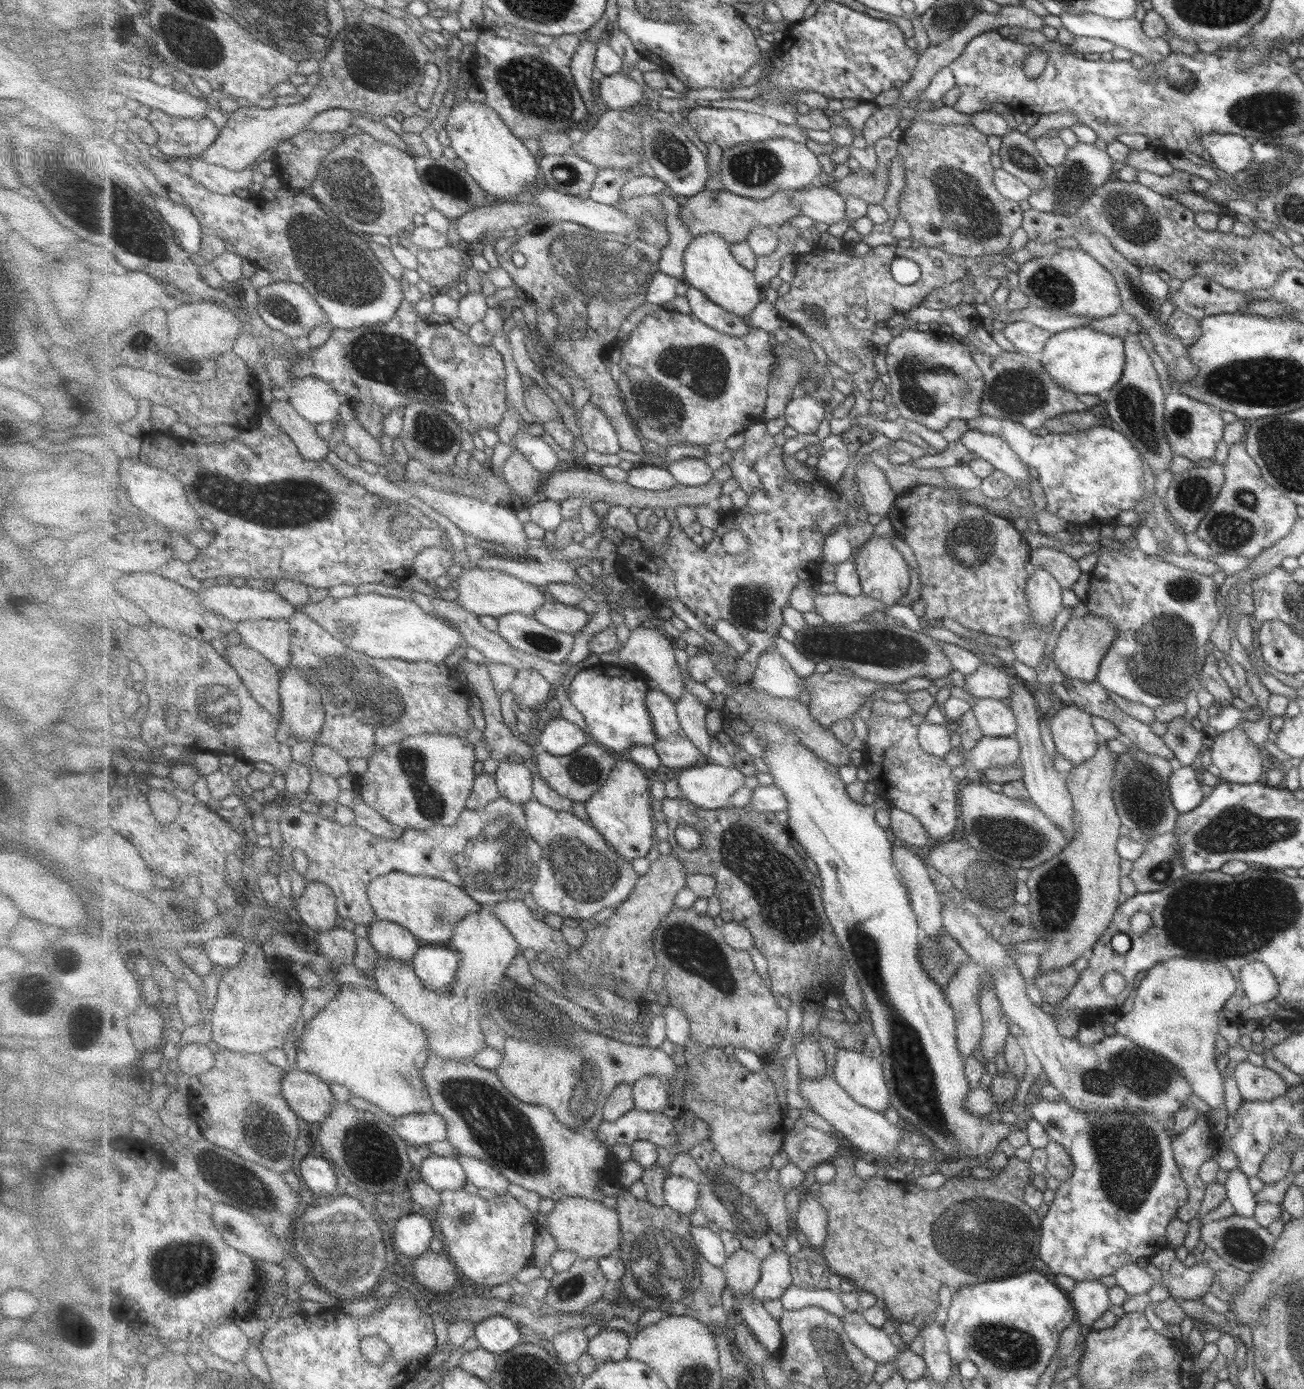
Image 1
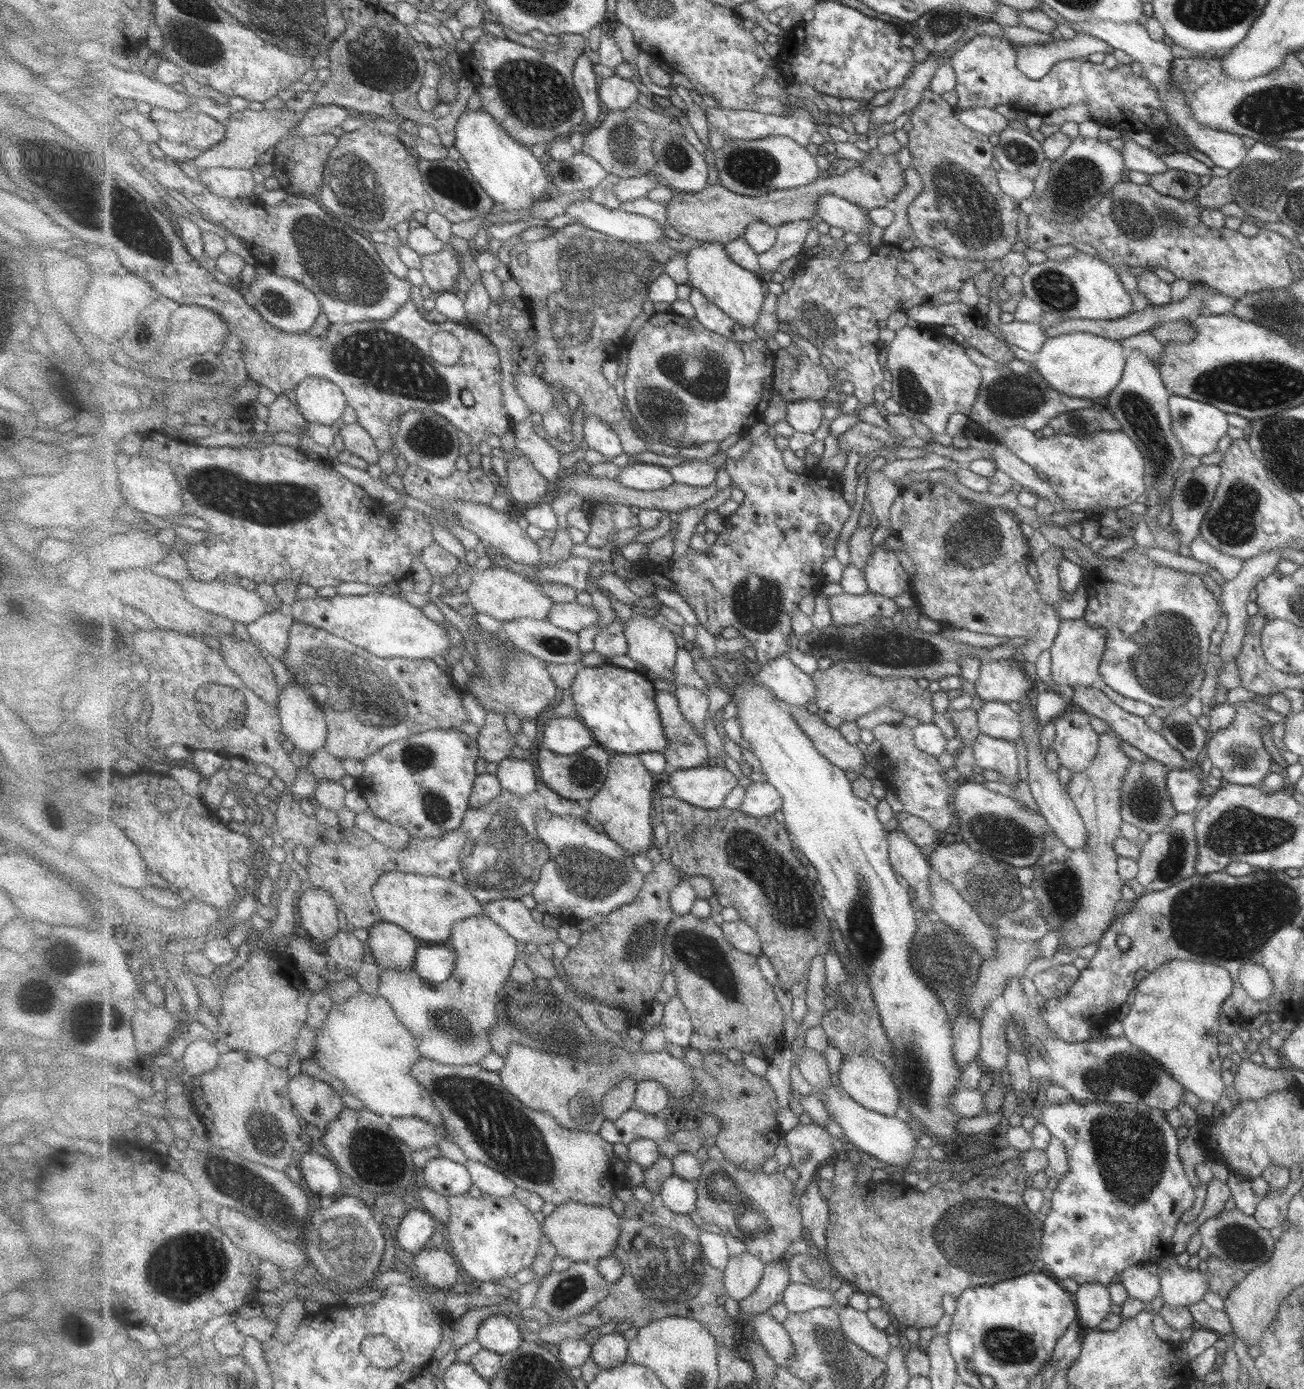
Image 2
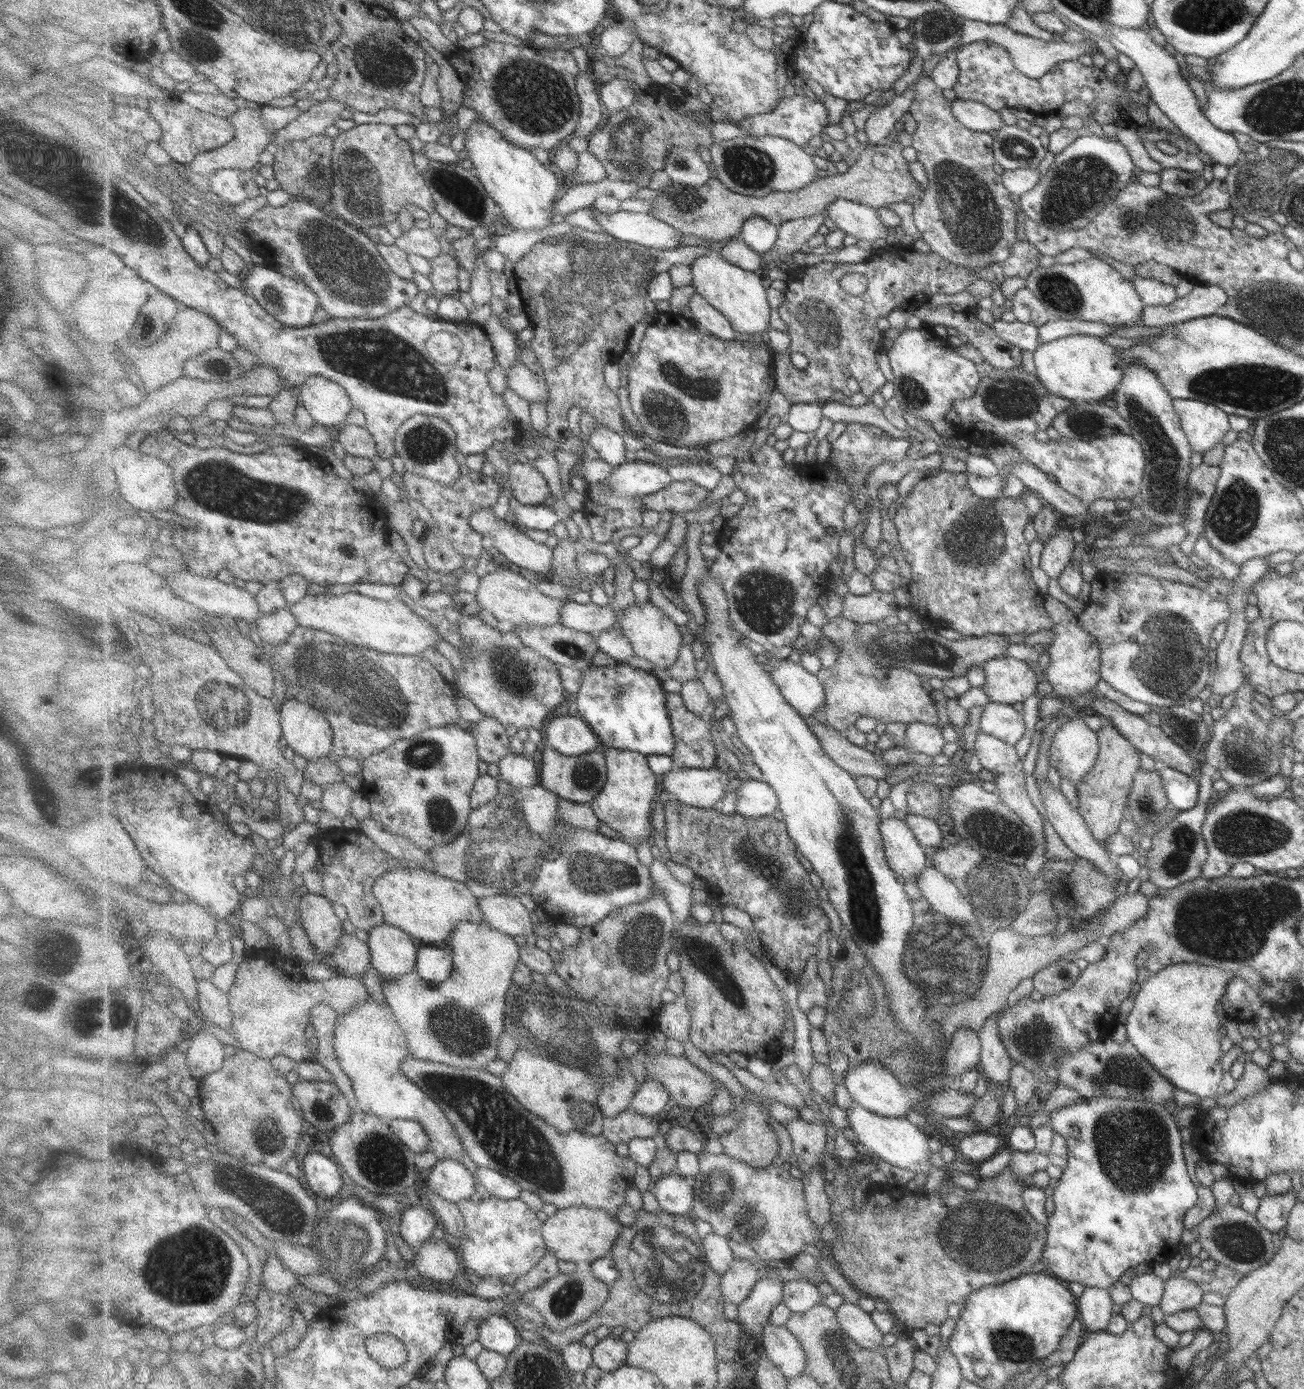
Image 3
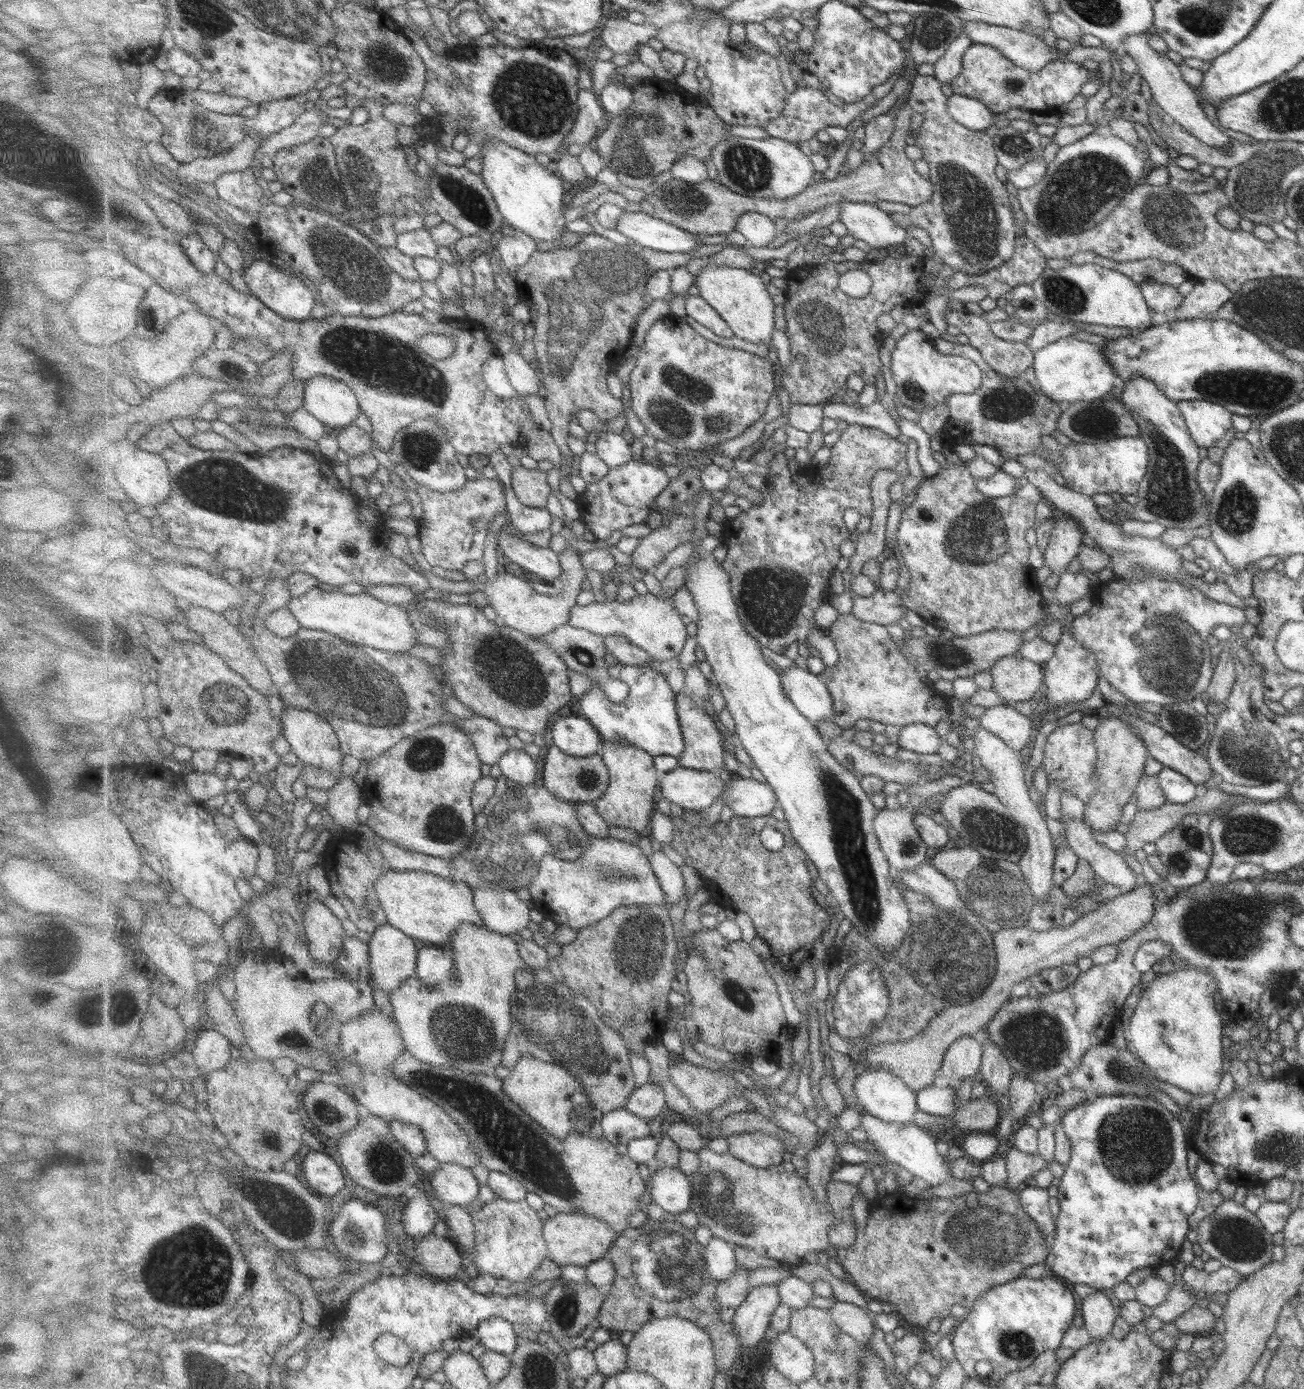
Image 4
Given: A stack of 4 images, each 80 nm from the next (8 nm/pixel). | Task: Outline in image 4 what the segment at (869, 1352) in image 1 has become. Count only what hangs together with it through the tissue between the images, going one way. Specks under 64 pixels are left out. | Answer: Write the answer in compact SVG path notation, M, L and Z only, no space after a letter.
M835 1301L829 1309L831 1319L841 1330L855 1338L861 1344L870 1344L875 1332L875 1322L872 1314L867 1314L863 1308L847 1302Z

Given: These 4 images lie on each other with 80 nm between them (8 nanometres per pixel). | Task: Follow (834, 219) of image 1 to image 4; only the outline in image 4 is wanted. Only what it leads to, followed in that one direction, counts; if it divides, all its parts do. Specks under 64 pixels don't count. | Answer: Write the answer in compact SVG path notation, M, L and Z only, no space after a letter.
M846 201L839 221L846 226L849 234L853 235L856 239L863 240L870 247L879 249L881 252L884 248L889 248L889 246L904 244L908 237L906 227L895 222L891 214L883 212L881 208L877 208L876 205L871 203Z

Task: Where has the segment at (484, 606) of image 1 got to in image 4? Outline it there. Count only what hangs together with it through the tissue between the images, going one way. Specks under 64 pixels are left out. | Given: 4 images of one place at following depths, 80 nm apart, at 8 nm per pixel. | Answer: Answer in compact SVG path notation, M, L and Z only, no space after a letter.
M566 547L565 550L557 554L563 569L559 580L559 592L557 594L539 594L534 589L533 583L505 573L493 577L481 584L481 590L485 594L488 604L496 612L496 622L505 624L515 630L523 631L531 637L541 638L561 626L566 626L570 622L570 611L577 606L578 596L580 595L581 584L587 580L585 567L582 558L575 547Z

